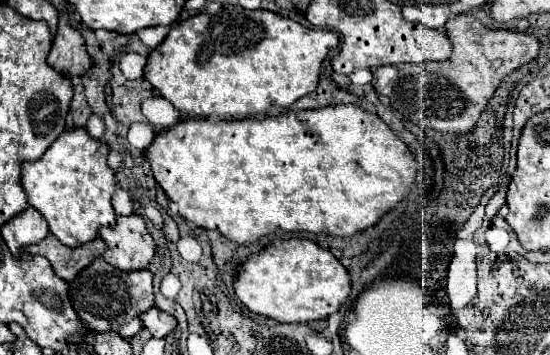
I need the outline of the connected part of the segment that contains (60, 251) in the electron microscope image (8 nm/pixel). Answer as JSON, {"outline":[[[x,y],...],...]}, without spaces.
{"outline":[[[47,235],[41,243],[27,247],[25,251],[31,255],[43,255],[51,261],[53,271],[65,279],[65,281],[73,281],[77,277],[79,271],[83,271],[87,265],[93,263],[93,259],[101,257],[105,253],[105,241],[103,239],[95,239],[93,243],[87,243],[85,247],[65,247],[63,243],[57,243],[57,239],[53,235]]]}

